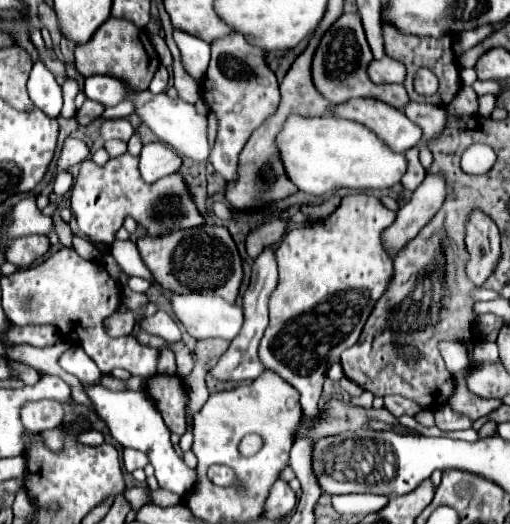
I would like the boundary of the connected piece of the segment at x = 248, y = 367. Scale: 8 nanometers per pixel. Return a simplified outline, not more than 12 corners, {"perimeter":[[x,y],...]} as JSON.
{"perimeter":[[265,246],[243,294],[243,328],[211,376],[249,382],[265,370],[257,346],[269,324],[275,248]]}

